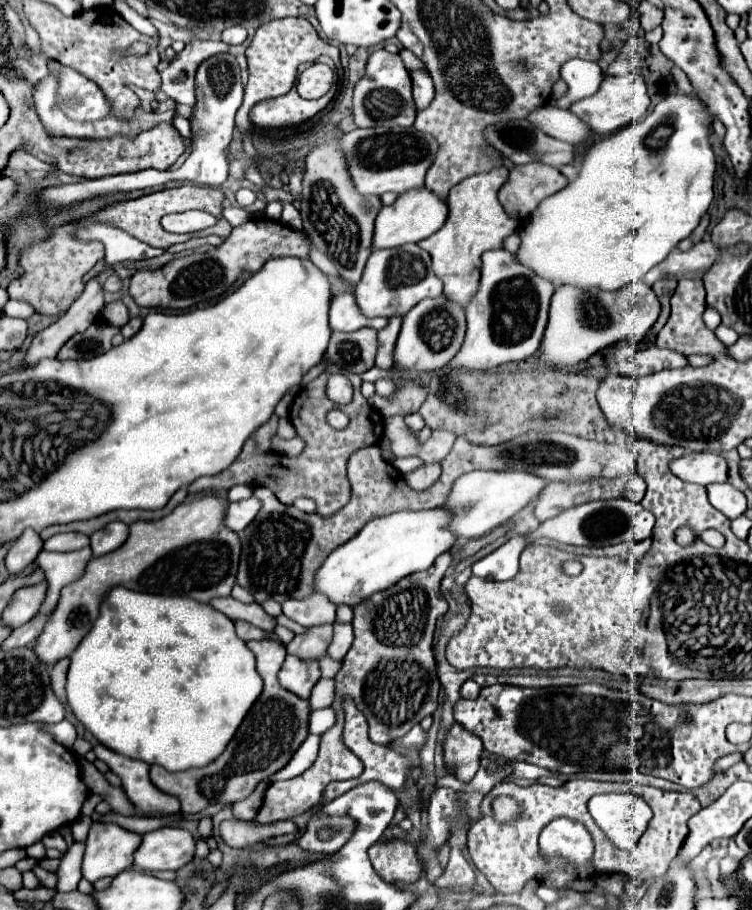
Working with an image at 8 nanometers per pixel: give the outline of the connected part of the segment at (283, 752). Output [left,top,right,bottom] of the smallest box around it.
[151,639,309,815]

